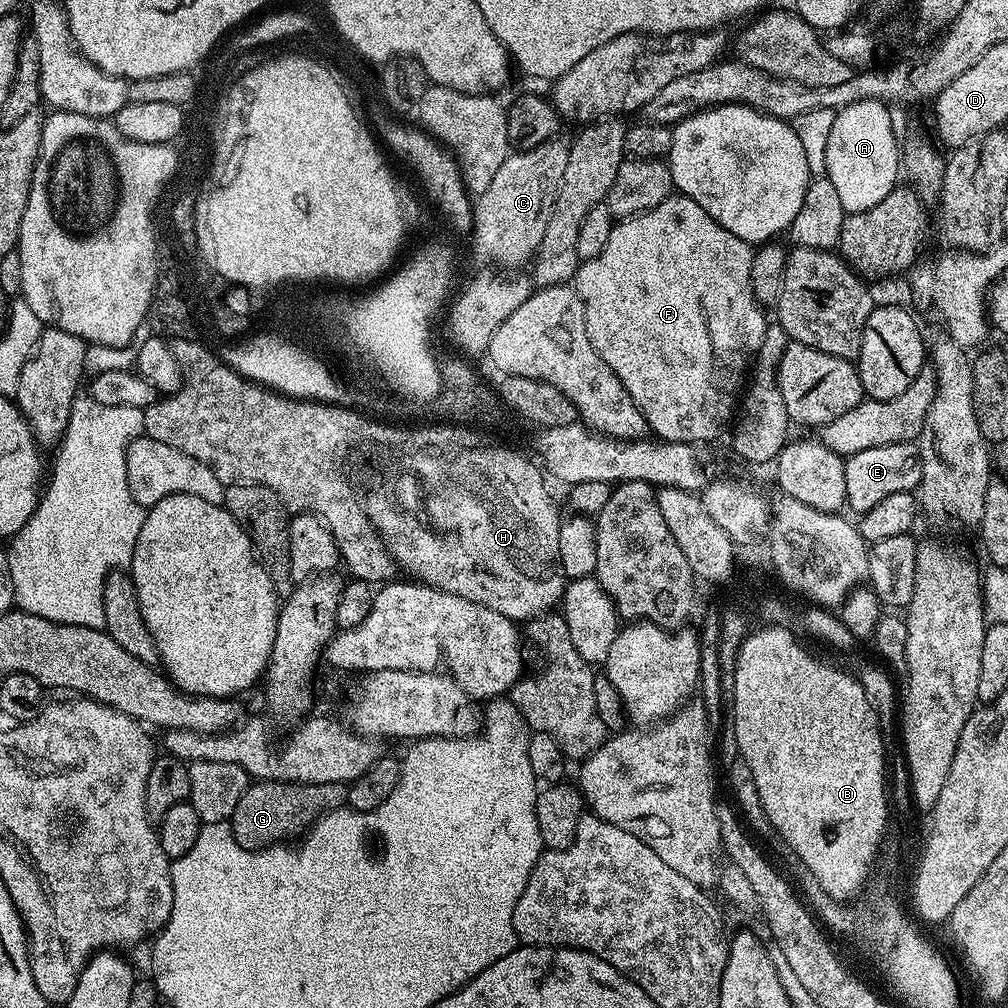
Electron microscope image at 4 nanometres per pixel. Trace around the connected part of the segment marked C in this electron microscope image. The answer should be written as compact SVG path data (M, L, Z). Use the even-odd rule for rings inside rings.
M563 138L547 140L542 146L534 146L534 150L513 151L498 166L489 188L474 200L472 232L478 255L496 264L529 263L540 247L542 234L546 234L546 222L550 222L558 186L562 186L568 145L569 141Z

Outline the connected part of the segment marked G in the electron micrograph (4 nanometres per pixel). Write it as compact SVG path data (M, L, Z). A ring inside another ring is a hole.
M261 780L249 783L248 788L238 798L238 806L234 806L231 818L232 836L251 852L259 852L262 848L270 848L274 844L282 844L293 838L303 837L304 833L316 823L325 812L333 812L336 808L345 807L348 790L342 784L285 784L283 780Z

